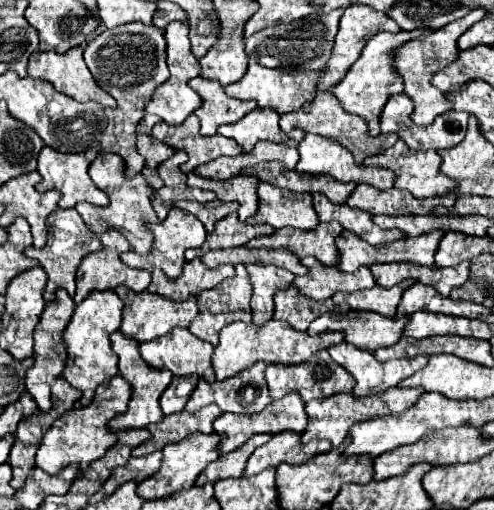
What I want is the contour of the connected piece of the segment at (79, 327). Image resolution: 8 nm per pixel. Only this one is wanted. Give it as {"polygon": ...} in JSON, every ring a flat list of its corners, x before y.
{"polygon":[[94,291,82,303,76,305,74,315,64,331,64,341,68,345,68,363,62,377,76,389,82,391,80,405,92,401,94,389,102,381,110,381,118,373,118,355,110,349,110,333,118,331,122,323,122,301,114,291]]}

